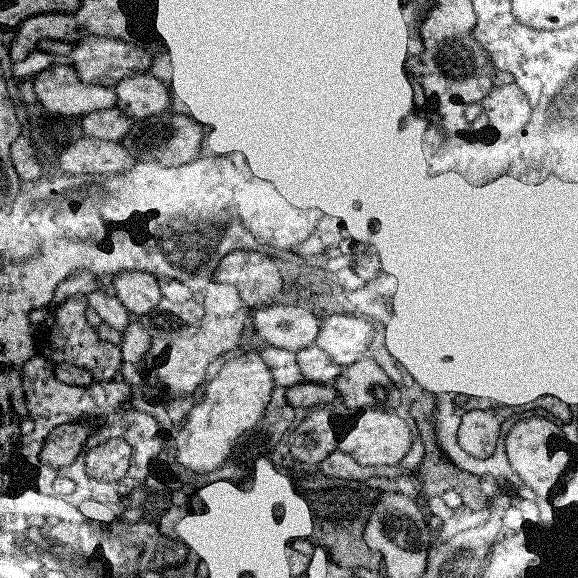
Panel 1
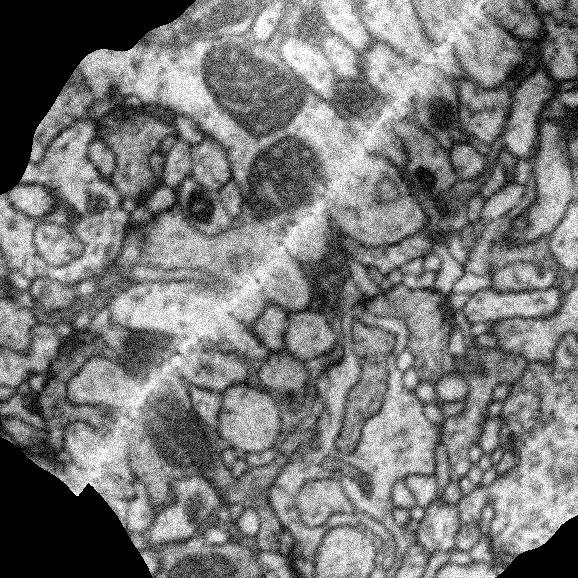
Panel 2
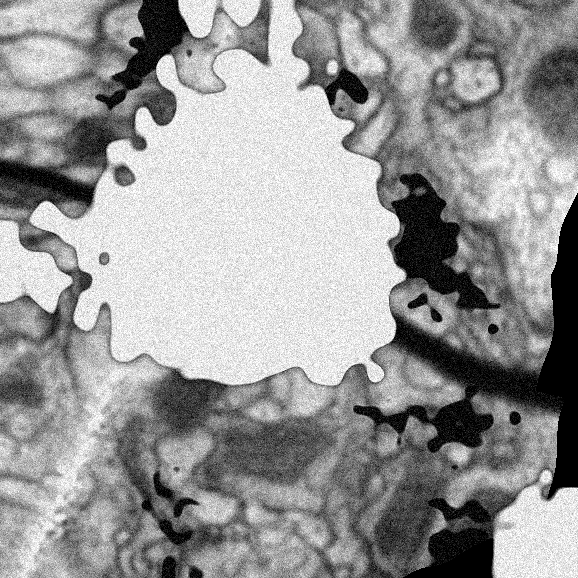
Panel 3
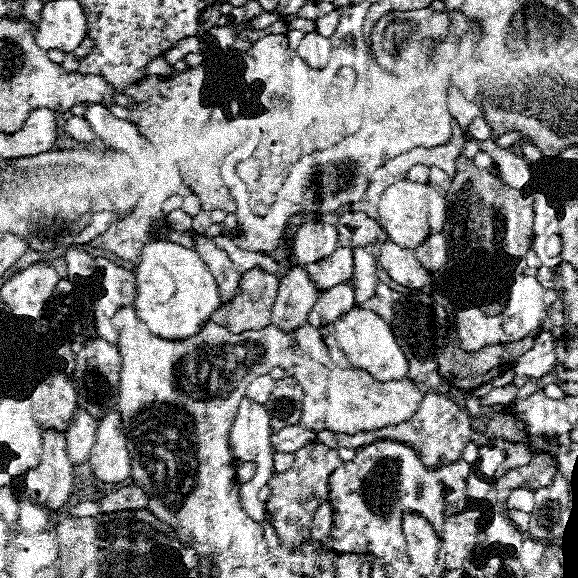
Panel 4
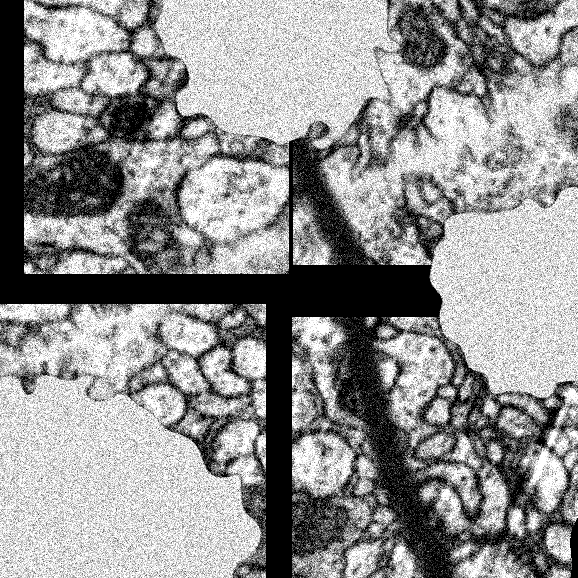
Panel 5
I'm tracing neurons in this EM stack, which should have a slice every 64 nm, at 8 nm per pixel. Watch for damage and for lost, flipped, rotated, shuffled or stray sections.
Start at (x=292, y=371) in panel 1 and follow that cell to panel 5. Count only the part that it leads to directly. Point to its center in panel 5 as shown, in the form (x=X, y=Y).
(x=185, y=375)

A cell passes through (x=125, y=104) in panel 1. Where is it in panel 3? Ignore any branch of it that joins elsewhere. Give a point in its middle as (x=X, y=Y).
(x=83, y=100)

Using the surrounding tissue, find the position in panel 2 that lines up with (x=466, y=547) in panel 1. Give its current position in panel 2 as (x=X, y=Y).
(x=222, y=562)

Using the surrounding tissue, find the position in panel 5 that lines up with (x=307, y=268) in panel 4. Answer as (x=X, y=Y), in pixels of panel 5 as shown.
(x=229, y=348)

